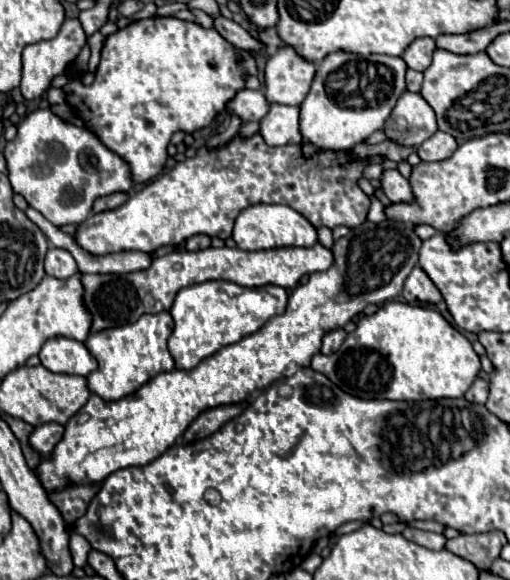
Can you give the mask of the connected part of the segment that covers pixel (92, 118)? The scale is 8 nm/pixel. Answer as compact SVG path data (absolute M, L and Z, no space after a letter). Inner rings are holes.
M151 17L151 19L141 19L135 23L129 23L123 29L117 29L117 33L109 35L105 39L103 51L101 51L101 63L95 71L95 81L91 85L81 85L81 81L69 81L63 89L67 93L67 103L87 121L87 129L91 129L111 151L115 151L117 155L121 155L129 165L131 165L131 177L137 185L143 185L151 179L155 179L161 173L163 167L163 151L169 145L169 139L175 131L185 131L185 133L193 133L199 131L203 127L207 127L217 113L221 113L225 109L225 103L229 103L229 99L233 99L233 95L237 95L237 91L245 89L245 81L249 75L257 75L257 61L255 55L249 55L249 51L241 51L237 47L233 47L229 41L225 41L215 29L205 29L193 21L181 21L175 17Z

